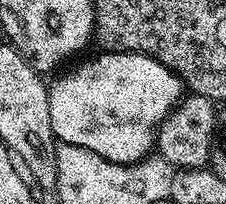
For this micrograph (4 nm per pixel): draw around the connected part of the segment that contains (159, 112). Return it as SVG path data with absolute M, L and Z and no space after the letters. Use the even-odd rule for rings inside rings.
M102 51L99 54L99 57L94 57L91 61L80 62L67 73L59 72L59 77L54 82L49 82L48 115L52 119L52 131L62 145L84 147L88 151L96 151L96 155L112 163L132 165L151 152L156 141L156 128L182 100L184 86L182 80L171 73L168 67L143 53Z

